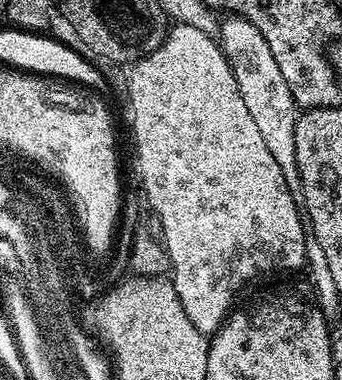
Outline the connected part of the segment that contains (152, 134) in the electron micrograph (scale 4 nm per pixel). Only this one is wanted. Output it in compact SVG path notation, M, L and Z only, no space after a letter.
M172 24L167 31L167 38L161 42L152 53L139 58L130 66L131 78L127 81L127 113L131 116L131 133L135 136L135 153L133 160L142 165L142 178L144 179L144 195L150 202L156 201L151 211L157 222L162 238L162 248L165 250L166 260L171 260L171 273L177 295L181 299L181 305L185 307L185 313L195 327L204 335L214 335L223 326L229 314L232 312L231 304L235 296L250 283L254 277L262 273L275 273L278 269L299 269L307 265L306 243L309 238L305 228L305 217L301 212L300 202L295 201L285 185L285 178L281 168L273 159L272 152L265 147L249 110L238 89L237 79L231 70L230 60L220 49L220 43L214 36L198 30L195 26Z

